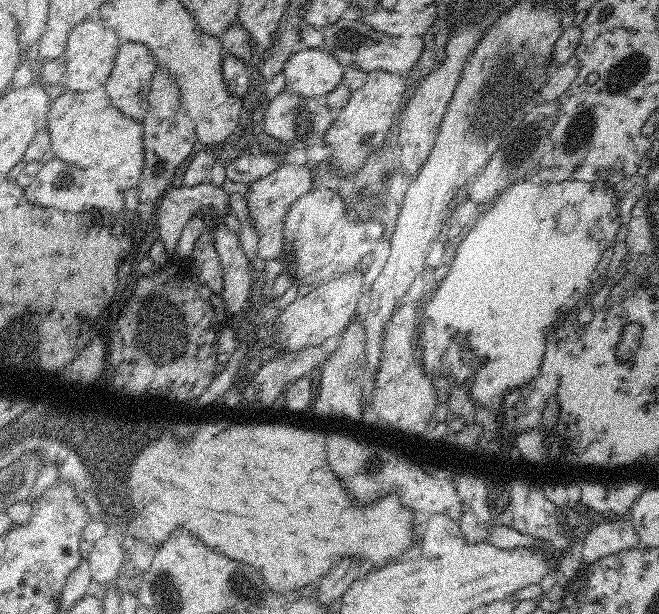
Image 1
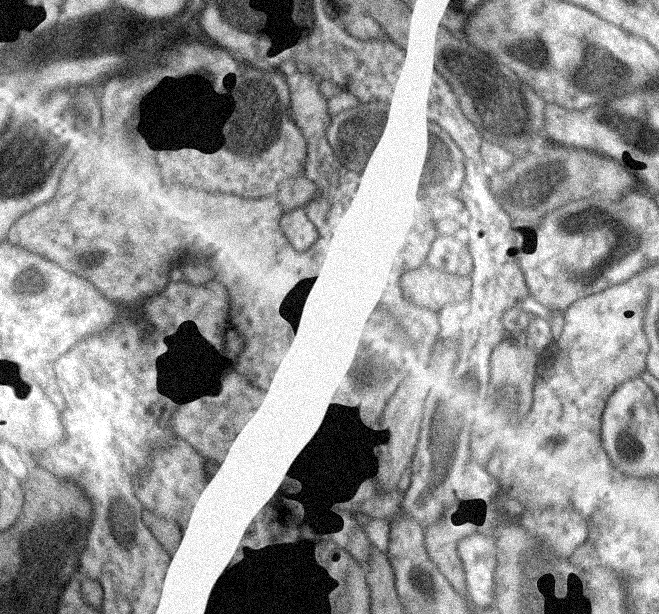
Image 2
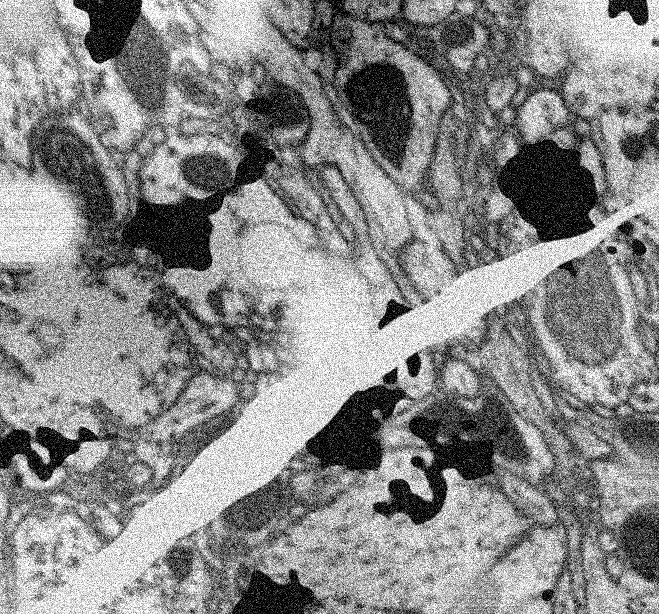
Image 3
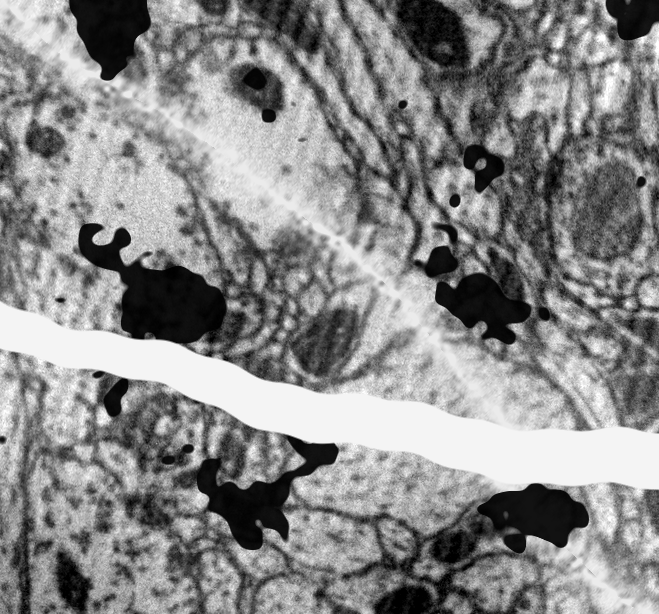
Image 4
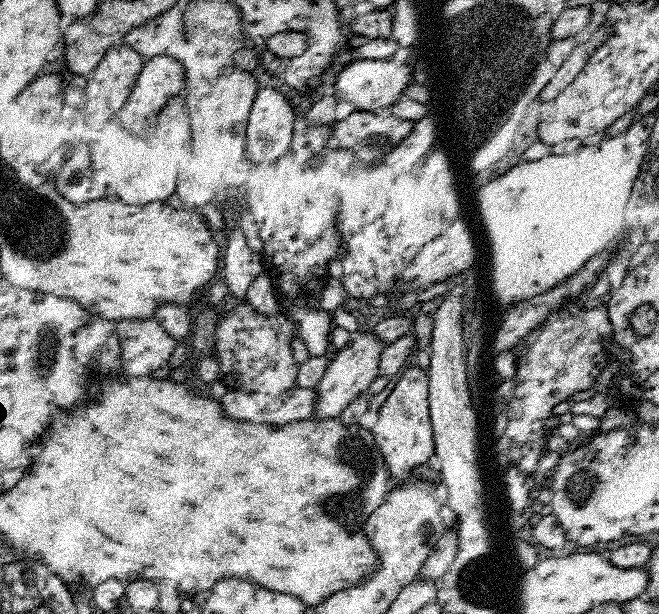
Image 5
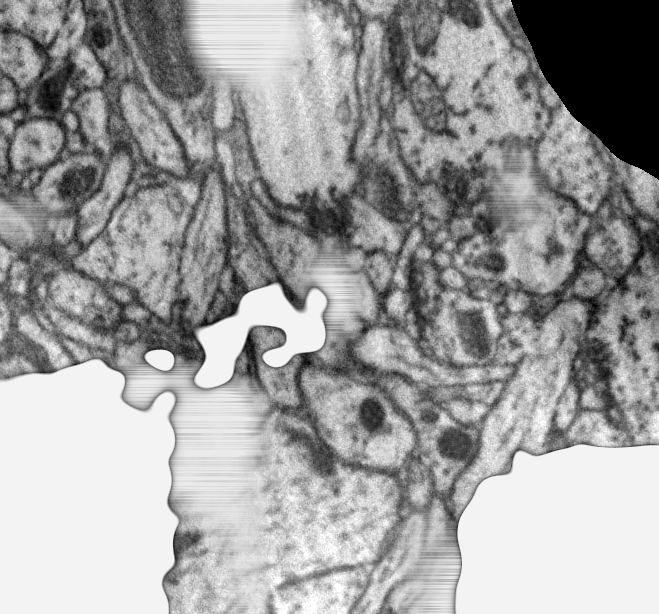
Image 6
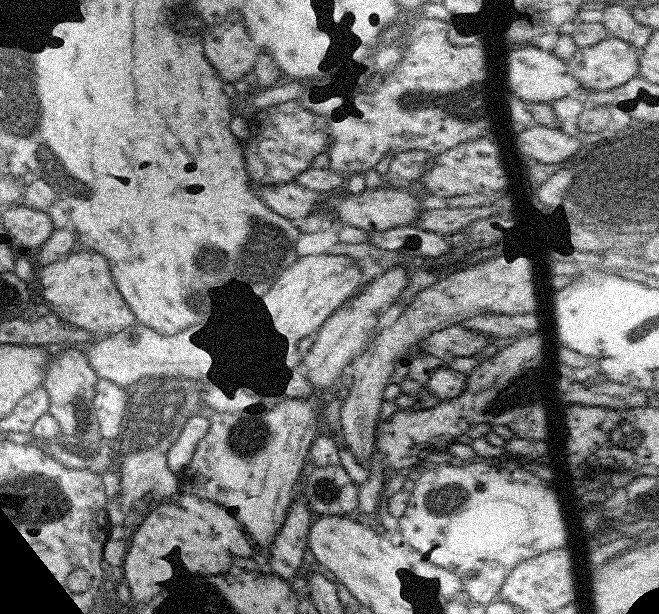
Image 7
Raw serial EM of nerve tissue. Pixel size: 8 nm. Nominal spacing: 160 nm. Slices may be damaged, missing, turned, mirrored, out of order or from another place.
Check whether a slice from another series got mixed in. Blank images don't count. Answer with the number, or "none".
2

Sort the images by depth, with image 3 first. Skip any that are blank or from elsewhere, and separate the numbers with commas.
3, 4, 1, 6, 5, 7

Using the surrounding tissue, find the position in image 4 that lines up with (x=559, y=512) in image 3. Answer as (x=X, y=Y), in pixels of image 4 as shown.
(x=588, y=415)

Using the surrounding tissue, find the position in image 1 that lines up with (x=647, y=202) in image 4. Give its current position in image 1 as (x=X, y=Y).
(x=112, y=318)

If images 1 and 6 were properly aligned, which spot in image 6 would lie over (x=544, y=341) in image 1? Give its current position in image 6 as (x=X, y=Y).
(x=367, y=166)

